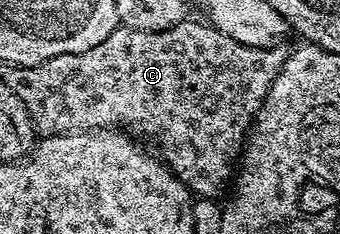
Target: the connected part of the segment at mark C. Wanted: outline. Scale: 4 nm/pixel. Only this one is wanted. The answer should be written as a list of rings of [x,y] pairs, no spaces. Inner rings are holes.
[[[187,20],[167,30],[140,30],[122,24],[88,52],[61,54],[29,67],[25,71],[25,93],[31,115],[41,125],[43,122],[51,126],[49,129],[54,132],[151,126],[168,145],[178,148],[178,160],[183,165],[181,173],[190,176],[188,182],[193,193],[213,199],[214,193],[229,180],[229,162],[239,157],[240,147],[278,77],[280,58],[278,62],[273,49],[245,46],[202,22]]]

